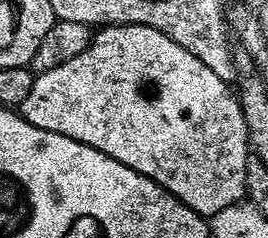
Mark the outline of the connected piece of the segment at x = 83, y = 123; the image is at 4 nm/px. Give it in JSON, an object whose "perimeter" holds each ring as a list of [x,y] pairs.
{"perimeter":[[[104,26],[101,27],[93,35],[92,41],[88,44],[88,48],[84,48],[84,52],[80,52],[80,56],[75,56],[74,59],[68,60],[68,64],[60,64],[60,68],[52,68],[48,72],[37,75],[32,84],[32,92],[28,96],[28,100],[24,100],[24,104],[20,108],[22,117],[26,118],[30,124],[36,124],[36,128],[44,128],[48,132],[60,132],[60,136],[72,136],[72,140],[80,140],[84,144],[88,144],[92,148],[96,148],[100,152],[104,152],[108,156],[112,156],[112,160],[120,160],[120,164],[128,164],[128,168],[136,168],[136,172],[140,172],[144,176],[148,176],[152,180],[160,183],[165,190],[172,192],[184,204],[188,204],[188,208],[192,208],[198,214],[209,216],[220,212],[222,208],[228,208],[243,201],[246,194],[246,159],[251,157],[252,151],[250,148],[250,137],[246,131],[244,124],[244,112],[240,109],[237,101],[232,100],[232,90],[224,80],[220,80],[220,76],[214,75],[212,68],[208,68],[208,64],[204,64],[200,60],[196,60],[196,56],[192,56],[192,52],[188,52],[188,48],[184,48],[180,44],[176,44],[176,40],[168,40],[168,36],[163,32],[156,31],[154,28],[144,26]]]}

